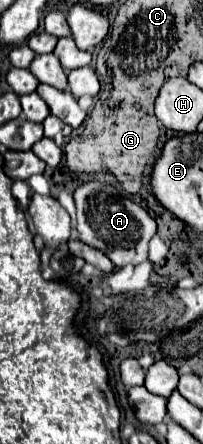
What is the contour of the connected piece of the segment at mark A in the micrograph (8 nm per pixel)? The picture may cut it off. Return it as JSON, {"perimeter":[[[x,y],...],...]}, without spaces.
{"perimeter":[[[99,180],[85,182],[75,190],[79,240],[95,246],[97,250],[103,250],[117,268],[127,264],[141,264],[147,260],[147,242],[153,238],[157,224],[141,204],[111,190],[115,190],[113,184]]]}

